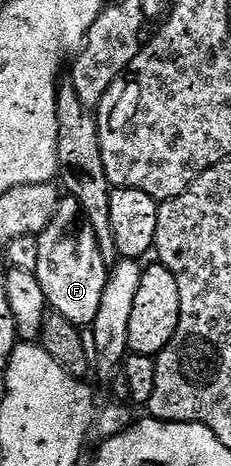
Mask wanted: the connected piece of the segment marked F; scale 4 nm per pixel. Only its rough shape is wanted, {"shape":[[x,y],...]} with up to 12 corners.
{"shape":[[74,197],[37,234],[47,306],[93,326],[108,276]]}

